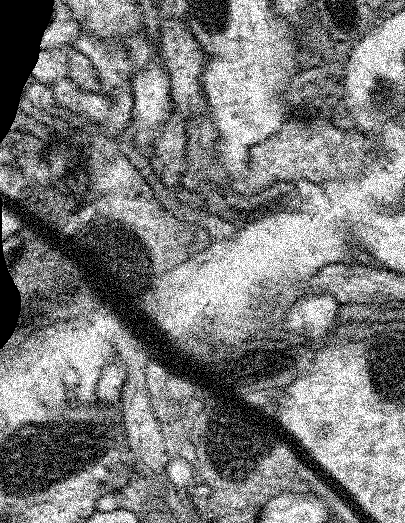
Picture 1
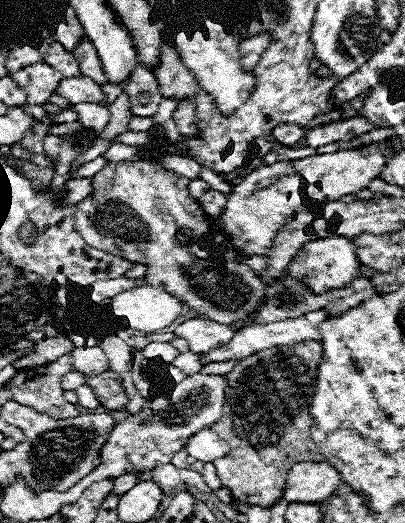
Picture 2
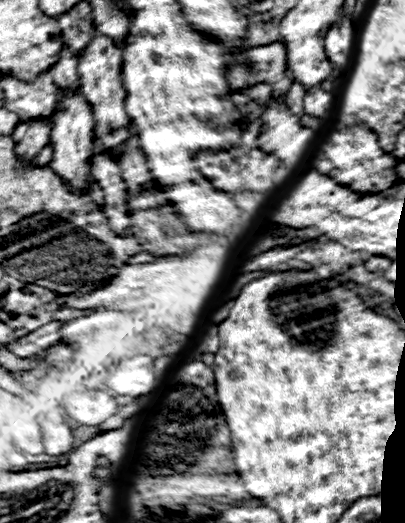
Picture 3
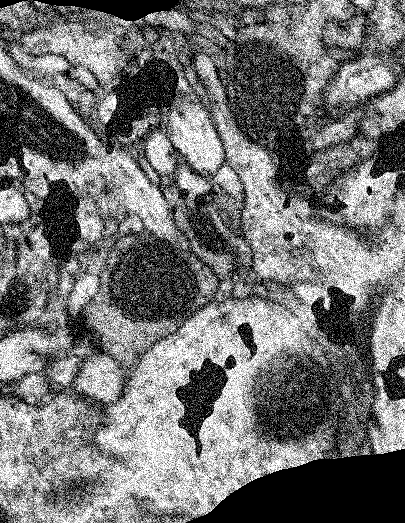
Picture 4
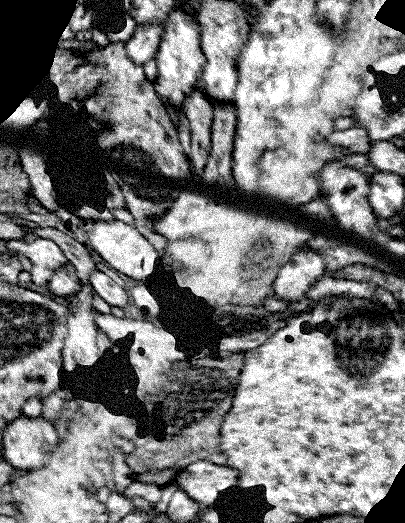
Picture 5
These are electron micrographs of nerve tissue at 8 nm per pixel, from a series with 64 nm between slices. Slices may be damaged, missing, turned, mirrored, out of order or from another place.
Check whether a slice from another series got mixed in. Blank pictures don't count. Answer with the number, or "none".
none

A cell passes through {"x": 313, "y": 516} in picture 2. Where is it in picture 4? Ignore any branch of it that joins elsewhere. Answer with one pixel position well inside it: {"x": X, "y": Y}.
{"x": 64, "y": 369}

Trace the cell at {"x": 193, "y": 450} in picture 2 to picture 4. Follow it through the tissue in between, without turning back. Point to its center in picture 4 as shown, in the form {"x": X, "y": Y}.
{"x": 89, "y": 225}

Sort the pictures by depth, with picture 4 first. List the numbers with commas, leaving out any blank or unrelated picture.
4, 3, 5, 1, 2

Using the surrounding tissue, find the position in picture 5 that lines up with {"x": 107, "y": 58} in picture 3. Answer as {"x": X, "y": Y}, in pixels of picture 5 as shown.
{"x": 235, "y": 37}

